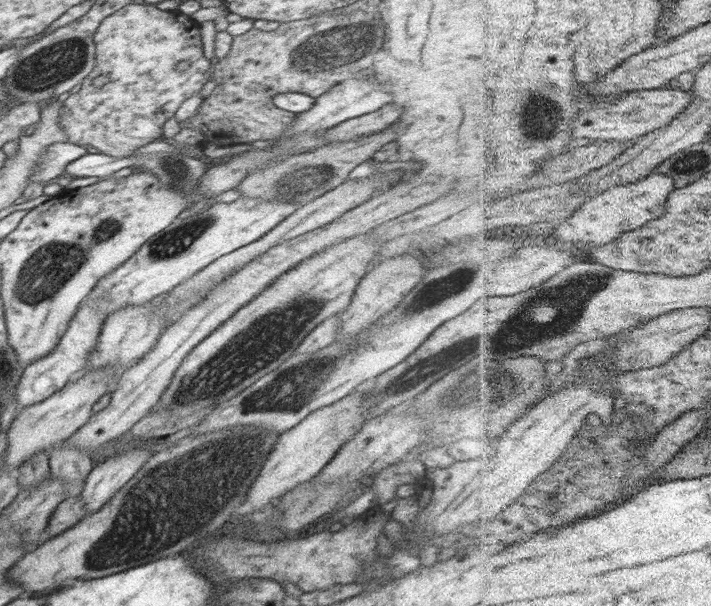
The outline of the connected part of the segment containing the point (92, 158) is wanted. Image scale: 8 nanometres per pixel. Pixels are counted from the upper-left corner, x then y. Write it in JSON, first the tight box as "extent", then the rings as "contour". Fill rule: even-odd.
{"extent":[65,153,142,178],"contour":[[[88,153],[76,160],[70,162],[65,166],[65,176],[70,178],[87,178],[88,176],[96,176],[98,178],[108,178],[122,168],[132,167],[138,161],[142,160],[142,156],[135,158],[135,156],[124,156],[116,158],[100,153]]]}

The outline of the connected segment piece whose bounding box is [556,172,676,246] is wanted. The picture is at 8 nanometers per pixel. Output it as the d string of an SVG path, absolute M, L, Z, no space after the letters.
M662 172L652 173L638 182L612 187L588 200L574 216L557 223L556 236L567 246L579 245L582 241L596 246L610 244L626 232L638 230L650 221L664 217L675 189L675 178Z

